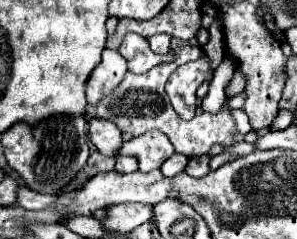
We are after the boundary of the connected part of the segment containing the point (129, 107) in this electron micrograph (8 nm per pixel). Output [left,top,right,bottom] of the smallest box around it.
[87,45,237,157]

